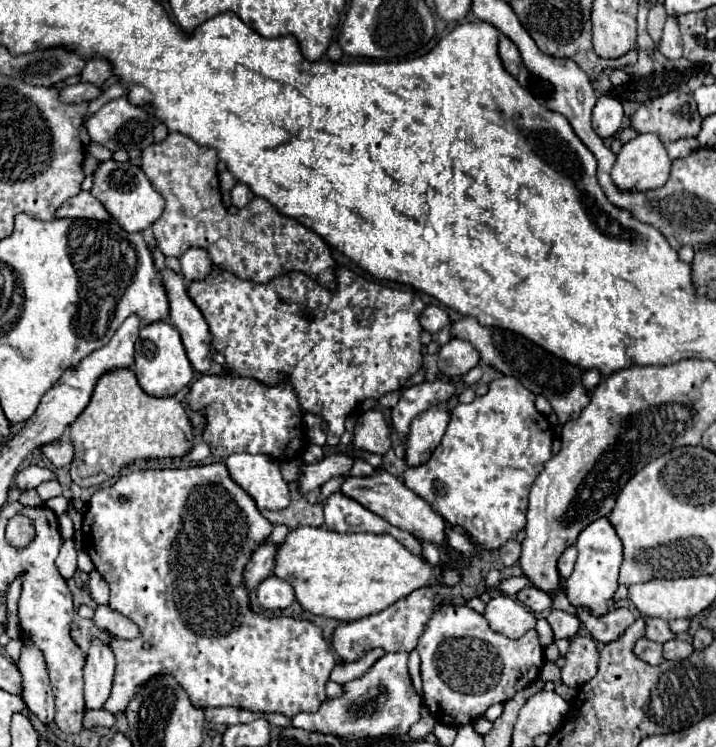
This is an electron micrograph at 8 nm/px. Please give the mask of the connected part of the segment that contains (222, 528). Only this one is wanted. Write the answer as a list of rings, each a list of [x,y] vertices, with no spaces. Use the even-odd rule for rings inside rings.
[[[224,463],[200,465],[200,467],[188,467],[188,469],[142,469],[142,471],[132,471],[128,475],[122,475],[114,485],[102,487],[100,491],[96,491],[92,495],[92,499],[88,501],[86,513],[84,513],[82,533],[84,533],[84,551],[90,555],[92,563],[98,569],[98,573],[106,579],[106,583],[110,587],[110,603],[108,603],[110,609],[122,613],[124,617],[134,621],[138,625],[138,629],[140,629],[140,635],[136,639],[126,641],[126,639],[120,639],[120,637],[112,637],[112,641],[108,643],[114,657],[116,657],[116,675],[114,675],[112,693],[110,693],[110,697],[106,701],[106,711],[124,713],[128,703],[136,697],[138,687],[146,685],[156,675],[176,677],[178,685],[188,693],[192,705],[198,707],[198,709],[236,707],[236,709],[248,709],[248,711],[260,711],[260,713],[282,713],[286,717],[294,717],[294,715],[302,713],[302,711],[318,709],[318,705],[326,699],[324,685],[326,685],[326,681],[330,677],[330,671],[336,665],[336,661],[334,661],[334,651],[330,649],[330,643],[322,635],[322,629],[318,625],[314,625],[312,621],[304,621],[304,619],[294,619],[294,617],[284,617],[284,615],[264,617],[264,615],[254,613],[252,607],[250,607],[248,589],[244,585],[244,569],[246,569],[248,561],[252,559],[254,551],[270,537],[272,523],[262,517],[262,513],[258,511],[254,499],[230,479],[228,469],[226,469]],[[122,495],[126,497],[126,501],[120,499]],[[144,643],[150,643],[152,649],[144,651],[142,649]]]

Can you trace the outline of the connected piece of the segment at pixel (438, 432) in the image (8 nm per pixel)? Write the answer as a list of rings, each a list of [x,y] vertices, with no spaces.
[[[442,407],[428,409],[426,413],[420,413],[412,425],[410,435],[406,441],[406,465],[408,467],[420,467],[424,465],[432,451],[438,447],[446,425],[448,425],[448,411]]]

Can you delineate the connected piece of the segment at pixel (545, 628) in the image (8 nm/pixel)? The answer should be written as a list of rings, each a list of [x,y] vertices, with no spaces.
[[[540,617],[540,619],[538,619],[536,631],[538,631],[538,635],[540,635],[542,647],[546,647],[546,645],[550,645],[550,643],[552,643],[552,629],[550,629],[550,625],[548,625],[548,621],[546,621],[544,617]]]

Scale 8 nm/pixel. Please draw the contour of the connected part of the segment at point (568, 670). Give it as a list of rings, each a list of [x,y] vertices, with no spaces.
[[[576,635],[570,641],[570,649],[566,655],[566,665],[562,667],[562,683],[578,689],[586,681],[590,681],[598,673],[598,649],[596,641],[586,635]]]

